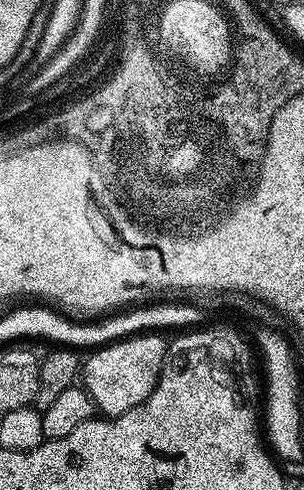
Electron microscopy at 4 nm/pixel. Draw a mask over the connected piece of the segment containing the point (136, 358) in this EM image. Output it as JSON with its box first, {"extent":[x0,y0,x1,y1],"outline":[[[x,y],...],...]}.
{"extent":[82,334,166,417],"outline":[[[135,334],[87,353],[82,364],[82,387],[105,417],[120,416],[138,406],[154,390],[156,377],[164,368],[166,340],[160,334]]]}

